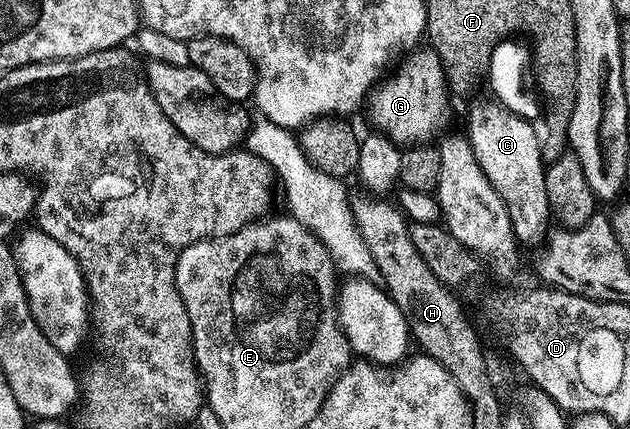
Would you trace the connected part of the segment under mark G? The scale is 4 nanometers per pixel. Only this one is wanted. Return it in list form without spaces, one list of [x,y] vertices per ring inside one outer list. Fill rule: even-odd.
[[[422,48],[411,53],[404,65],[390,80],[389,78],[373,93],[369,99],[370,118],[375,127],[382,129],[392,141],[410,144],[415,140],[426,140],[434,130],[434,117],[437,116],[438,98],[430,90],[441,88],[442,65],[438,55],[429,48]],[[423,49],[423,50],[422,50]],[[422,50],[422,51],[421,51]],[[419,53],[419,54],[418,54]]]

